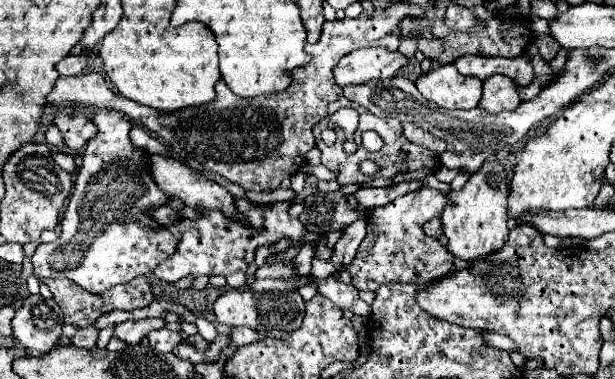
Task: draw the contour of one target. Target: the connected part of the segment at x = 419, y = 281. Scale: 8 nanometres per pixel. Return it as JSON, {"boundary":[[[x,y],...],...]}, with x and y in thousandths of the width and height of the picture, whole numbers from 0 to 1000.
{"boundary":[[[689,493],[631,536],[628,546],[605,551],[598,573],[598,615],[589,631],[572,694],[563,704],[572,731],[572,752],[582,768],[611,768],[624,747],[689,752],[735,715],[738,673],[732,673],[712,631],[689,620],[686,604],[693,583],[719,562],[725,536],[728,525],[722,509]]]}

